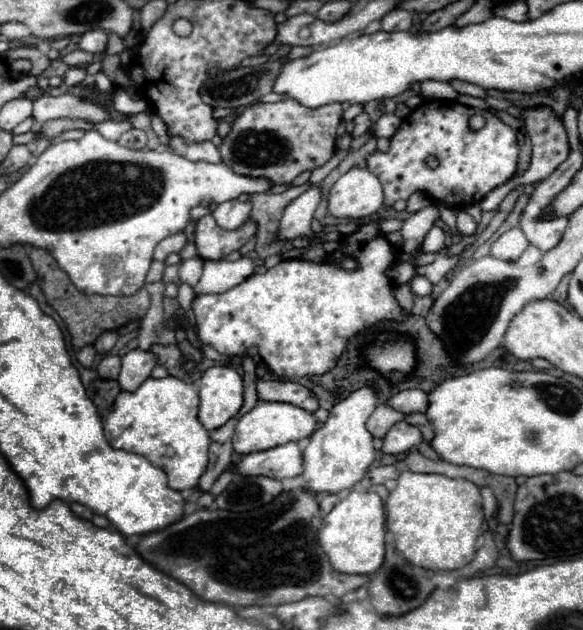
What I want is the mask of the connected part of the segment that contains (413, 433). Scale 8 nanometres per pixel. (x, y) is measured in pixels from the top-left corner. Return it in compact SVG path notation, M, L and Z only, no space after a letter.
M397 422L383 438L381 450L385 454L403 454L403 452L409 452L411 448L417 448L421 442L423 442L421 432L415 426L407 422Z

